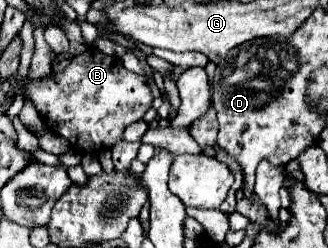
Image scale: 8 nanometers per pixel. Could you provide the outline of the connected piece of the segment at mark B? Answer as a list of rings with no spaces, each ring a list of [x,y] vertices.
[[[95,47],[73,57],[65,73],[39,81],[21,81],[25,95],[35,103],[47,129],[65,137],[79,153],[111,149],[123,139],[127,125],[143,119],[151,109],[153,95],[145,75],[131,73],[123,67],[119,57],[109,57]]]

